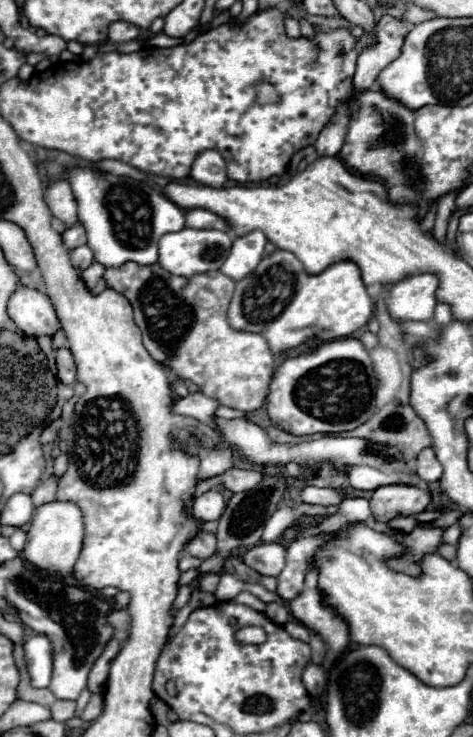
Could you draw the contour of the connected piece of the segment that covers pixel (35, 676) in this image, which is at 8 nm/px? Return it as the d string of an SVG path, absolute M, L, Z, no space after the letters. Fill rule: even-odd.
M30 635L24 643L26 667L32 687L48 687L52 679L52 645L48 637Z

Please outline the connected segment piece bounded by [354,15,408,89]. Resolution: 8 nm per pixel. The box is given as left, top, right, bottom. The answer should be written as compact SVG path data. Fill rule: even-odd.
M382 15L376 25L374 43L366 47L358 57L358 67L354 75L354 89L372 89L376 87L378 73L400 55L408 25L396 17Z

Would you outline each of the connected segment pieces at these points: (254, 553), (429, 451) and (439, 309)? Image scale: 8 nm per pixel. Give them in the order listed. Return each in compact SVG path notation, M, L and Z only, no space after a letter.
M258 543L244 555L244 563L260 575L276 577L286 563L286 547L282 543Z
M426 447L426 449L420 451L420 455L418 455L418 471L416 473L426 483L434 483L434 481L438 481L442 477L442 465L436 459L432 447Z
M438 303L438 305L436 305L434 321L436 321L440 327L444 327L444 325L448 325L452 319L454 319L454 317L452 317L452 309L450 309L450 305L446 305L446 303Z

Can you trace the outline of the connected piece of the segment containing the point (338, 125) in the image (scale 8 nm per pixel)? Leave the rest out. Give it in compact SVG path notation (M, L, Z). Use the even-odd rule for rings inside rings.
M342 105L338 109L336 117L332 119L332 123L322 129L320 137L314 143L318 157L334 157L340 153L342 143L344 143L344 135L346 135L346 125L348 125L348 107Z

